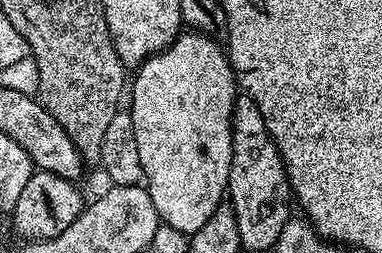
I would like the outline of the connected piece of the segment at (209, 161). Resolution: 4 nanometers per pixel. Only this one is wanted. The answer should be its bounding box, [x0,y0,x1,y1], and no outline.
[127,33,239,237]

